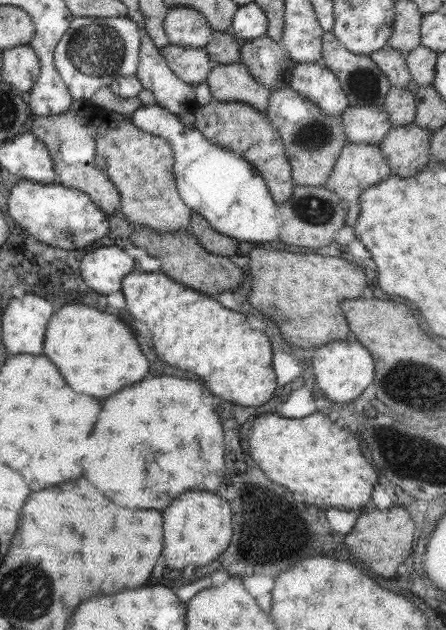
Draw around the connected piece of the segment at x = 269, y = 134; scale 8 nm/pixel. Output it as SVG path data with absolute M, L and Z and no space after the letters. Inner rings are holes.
M212 98L208 104L197 106L193 116L193 127L210 143L230 149L258 171L275 204L284 203L292 196L294 183L284 146L279 139L277 128L272 125L265 112L259 112L244 102L219 102Z

